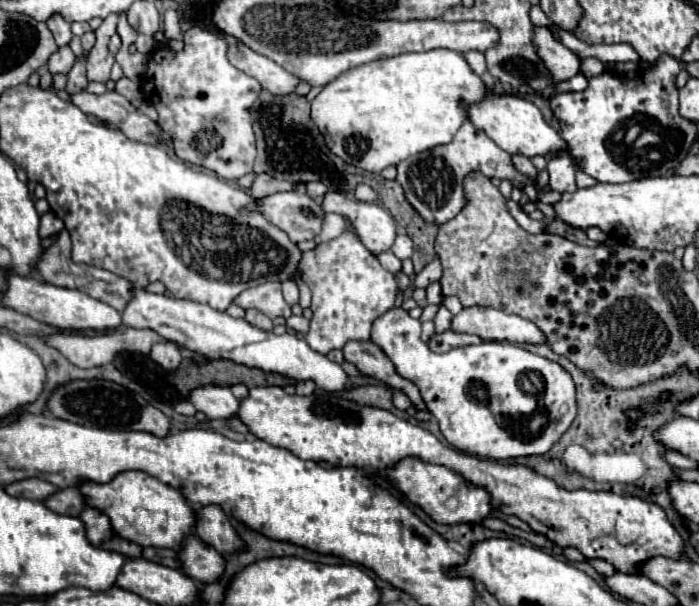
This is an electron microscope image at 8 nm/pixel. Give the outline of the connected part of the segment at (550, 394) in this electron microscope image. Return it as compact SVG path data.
M391 307L387 313L375 319L369 339L395 363L397 371L403 377L407 377L419 387L427 409L439 421L441 433L459 451L487 459L543 455L561 439L561 435L573 423L577 413L575 383L559 363L539 357L523 349L520 344L499 341L483 341L481 345L455 347L449 353L433 353L419 335L419 319L413 319L401 307Z

